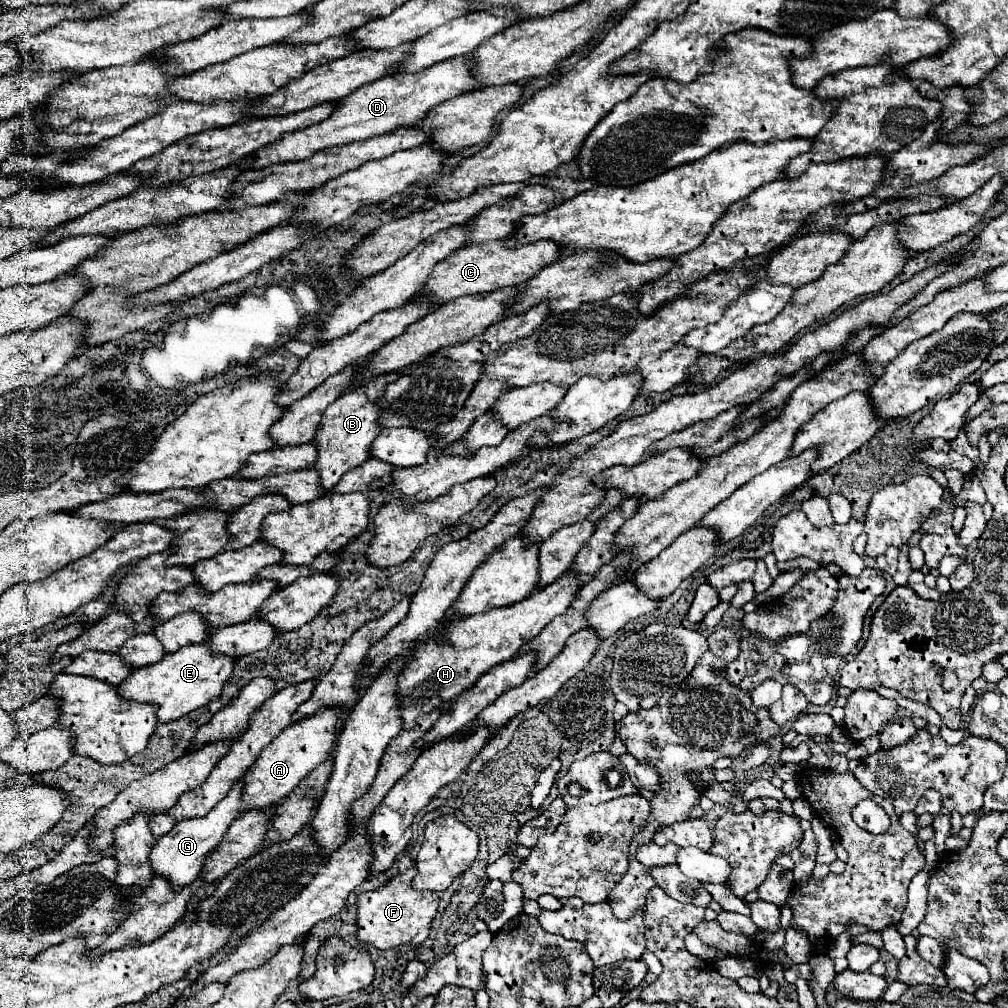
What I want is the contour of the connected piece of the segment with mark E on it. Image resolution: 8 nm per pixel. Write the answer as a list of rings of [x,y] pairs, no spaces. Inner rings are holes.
[[[204,640],[202,644],[184,646],[174,654],[166,654],[166,658],[154,666],[142,666],[134,670],[132,678],[120,684],[120,690],[130,700],[156,704],[160,722],[178,720],[180,716],[186,716],[188,712],[210,704],[222,694],[224,684],[234,672],[236,660],[238,658],[232,658],[228,654],[212,652],[210,642]]]

